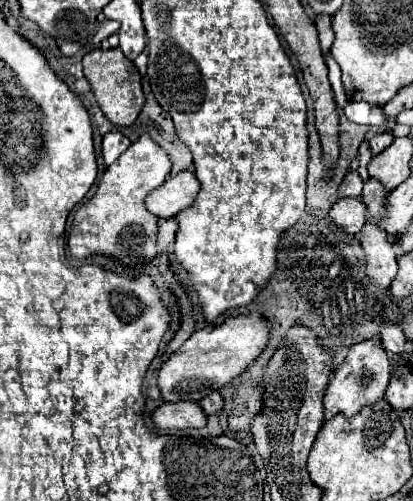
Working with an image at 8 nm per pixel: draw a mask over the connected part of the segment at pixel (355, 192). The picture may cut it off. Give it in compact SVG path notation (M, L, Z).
M347 172L343 184L339 186L339 198L345 198L345 196L361 196L361 190L363 190L363 180L359 176L359 172Z

